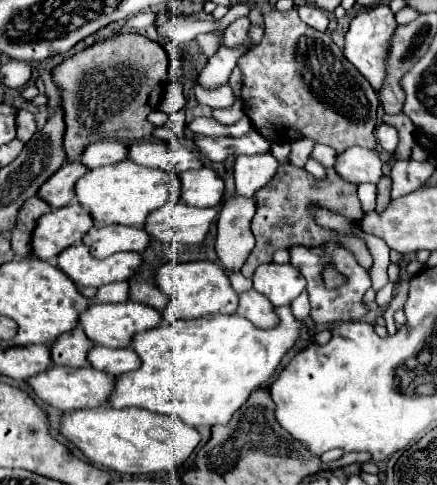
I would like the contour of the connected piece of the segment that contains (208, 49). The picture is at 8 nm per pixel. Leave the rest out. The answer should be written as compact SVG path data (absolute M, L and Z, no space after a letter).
M198 34L196 42L206 58L210 58L218 50L218 38L214 34Z

